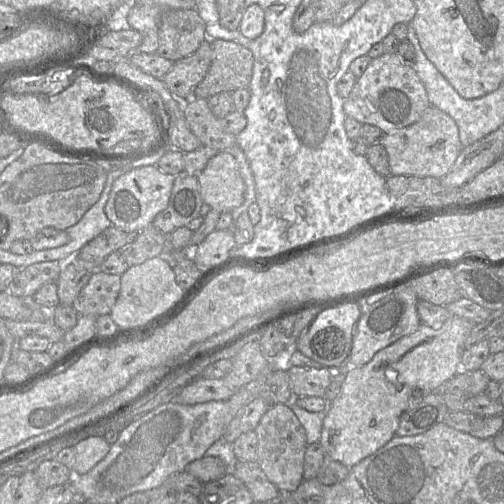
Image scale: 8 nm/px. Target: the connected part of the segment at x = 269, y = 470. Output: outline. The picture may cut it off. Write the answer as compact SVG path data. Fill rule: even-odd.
M288 404L272 405L253 430L257 436L257 460L268 480L278 490L295 490L303 480L303 458L307 446L305 430Z

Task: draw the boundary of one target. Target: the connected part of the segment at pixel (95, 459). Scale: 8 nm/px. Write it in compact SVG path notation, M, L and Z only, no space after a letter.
M89 437L78 442L74 446L75 456L70 469L69 481L71 481L71 476L74 476L75 474L85 474L90 471L98 462L100 462L107 455L110 450L110 447L111 445L103 437Z

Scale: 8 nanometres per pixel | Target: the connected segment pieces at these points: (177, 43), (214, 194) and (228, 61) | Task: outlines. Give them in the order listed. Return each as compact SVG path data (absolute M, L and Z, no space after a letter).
M163 8L156 54L176 62L194 53L206 38L205 23L196 9Z
M218 152L197 175L204 204L219 212L231 212L244 198L245 183L236 160L228 152Z
M211 39L211 47L211 65L193 96L208 99L220 92L248 88L253 72L252 52L239 43L222 39Z

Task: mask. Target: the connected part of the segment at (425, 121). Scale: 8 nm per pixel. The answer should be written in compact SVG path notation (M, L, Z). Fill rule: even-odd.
M429 106L412 125L387 133L380 142L387 151L391 175L442 178L462 150L456 122L440 109Z

